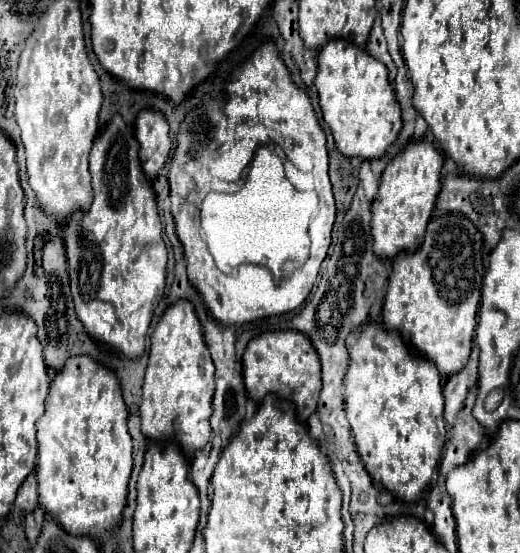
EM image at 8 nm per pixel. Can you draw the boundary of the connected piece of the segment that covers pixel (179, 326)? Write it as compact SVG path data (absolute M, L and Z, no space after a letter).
M179 300L165 310L151 334L149 364L141 390L141 432L153 442L175 442L183 448L187 460L201 450L211 436L211 406L215 388L215 366L203 340L201 324L193 306Z

